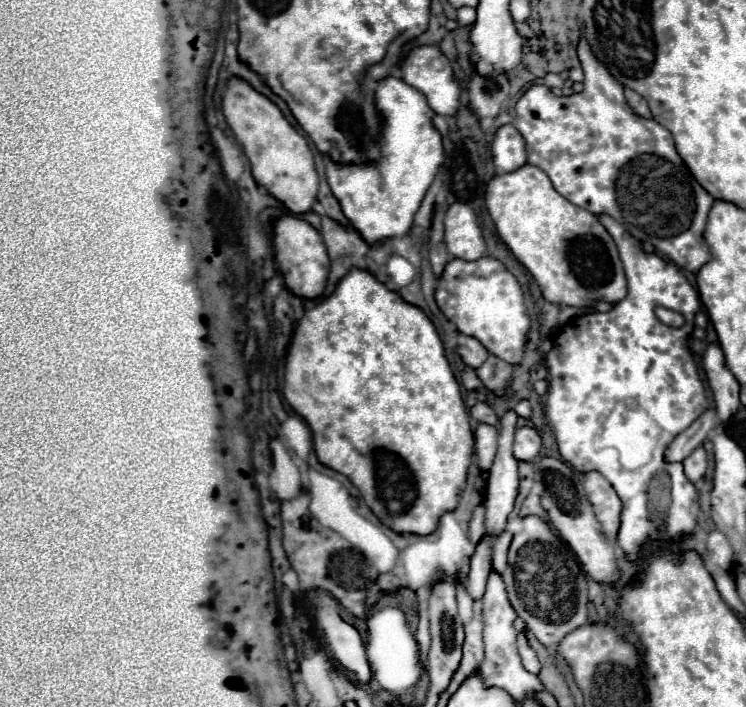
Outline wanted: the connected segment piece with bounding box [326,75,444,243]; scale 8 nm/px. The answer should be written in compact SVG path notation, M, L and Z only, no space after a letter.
M390 75L374 83L374 107L382 115L378 133L380 159L368 163L336 163L326 155L328 185L352 227L368 243L408 233L424 193L444 161L442 137L432 125L434 111L420 91Z

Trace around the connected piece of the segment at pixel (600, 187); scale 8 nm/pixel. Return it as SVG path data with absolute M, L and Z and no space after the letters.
M580 41L578 57L586 75L582 93L556 97L546 85L534 85L516 103L516 117L512 125L524 137L528 163L546 171L556 191L574 205L594 215L614 217L638 241L652 243L658 253L674 261L678 267L698 273L710 259L702 231L714 197L692 177L676 153L672 133L654 119L644 119L628 107L624 89L616 83L616 79L612 79L612 75L608 75L608 69L592 55L592 51L588 51L588 43Z

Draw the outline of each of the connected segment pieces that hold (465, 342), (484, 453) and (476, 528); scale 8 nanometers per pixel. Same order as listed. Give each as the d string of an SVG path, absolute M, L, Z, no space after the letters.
M462 333L458 335L458 353L460 353L462 361L474 369L478 369L488 357L488 351L484 349L484 345L478 339L462 335Z
M480 423L474 431L476 437L476 455L480 461L480 469L488 471L492 467L492 459L496 455L496 443L498 443L498 427Z
M484 505L474 507L470 517L470 543L476 547L484 537Z

